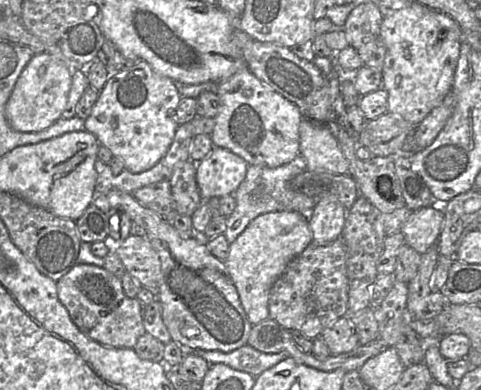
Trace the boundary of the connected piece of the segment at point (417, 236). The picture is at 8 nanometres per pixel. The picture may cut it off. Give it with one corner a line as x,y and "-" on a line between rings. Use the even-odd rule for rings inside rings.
432,206
412,211
401,228
405,244
424,254
438,241
444,220
443,206

